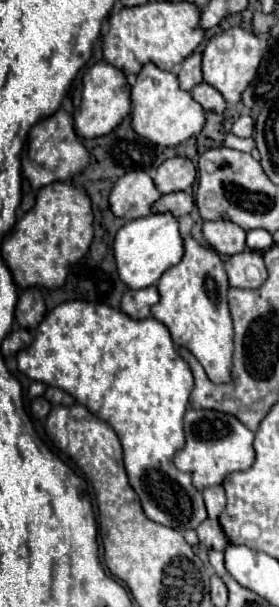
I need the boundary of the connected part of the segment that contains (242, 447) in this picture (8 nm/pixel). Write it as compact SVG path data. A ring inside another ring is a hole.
M188 408L188 412L184 414L184 432L186 432L186 446L174 456L174 466L180 472L188 472L192 476L192 484L198 490L222 484L228 474L248 470L254 462L254 448L252 448L254 432L248 430L232 414L224 414L218 410Z

